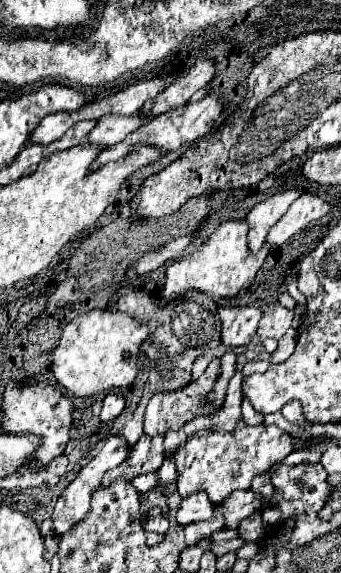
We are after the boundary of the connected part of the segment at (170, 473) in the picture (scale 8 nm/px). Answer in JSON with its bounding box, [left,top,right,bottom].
[158,458,178,482]

